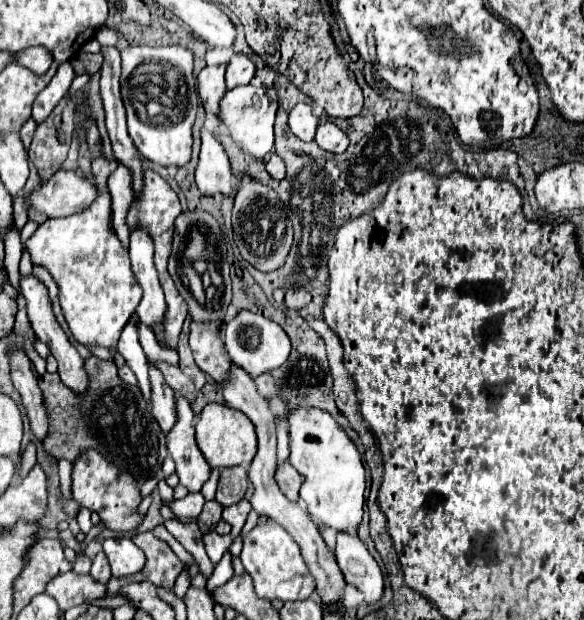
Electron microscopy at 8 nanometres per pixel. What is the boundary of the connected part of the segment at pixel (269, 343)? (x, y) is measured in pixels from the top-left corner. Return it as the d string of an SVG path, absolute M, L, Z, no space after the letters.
M248 310L238 312L238 316L234 320L230 320L224 326L224 344L226 344L226 352L232 360L232 364L240 366L242 370L246 370L250 374L250 378L256 378L264 372L272 372L276 368L280 368L290 354L290 340L286 336L286 332L272 320L252 314Z

